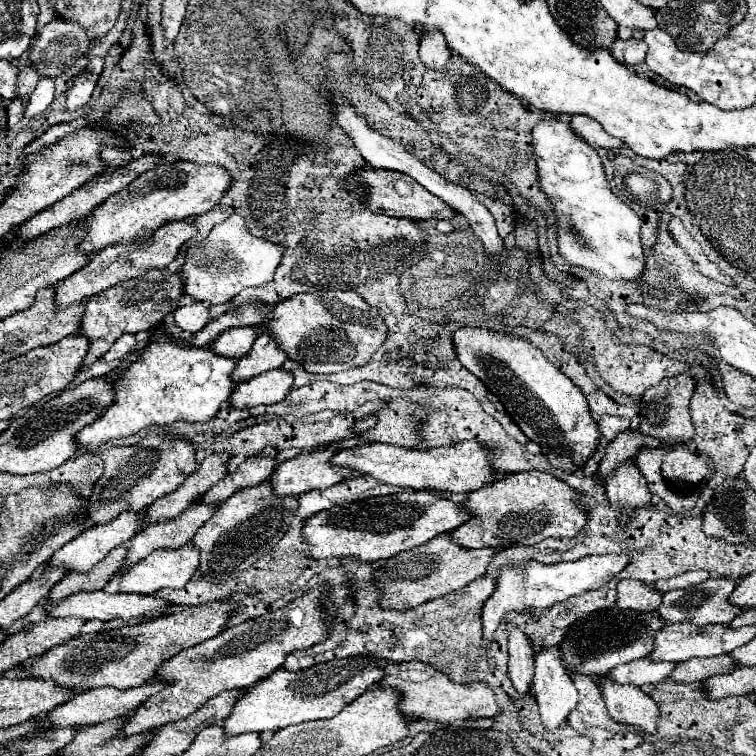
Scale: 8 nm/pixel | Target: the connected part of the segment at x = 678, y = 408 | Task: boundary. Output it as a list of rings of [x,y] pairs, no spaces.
[[[686,373],[680,377],[670,377],[660,381],[658,385],[646,389],[640,401],[640,433],[658,437],[662,445],[678,445],[678,443],[688,443],[694,437],[694,425],[688,413],[688,403],[694,391],[694,381]]]

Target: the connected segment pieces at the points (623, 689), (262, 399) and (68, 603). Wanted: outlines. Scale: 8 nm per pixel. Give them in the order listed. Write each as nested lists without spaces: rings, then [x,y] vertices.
[[[602,677],[602,697],[610,717],[616,723],[640,727],[644,733],[656,733],[660,709],[658,703],[634,685],[614,685]]]
[[[272,369],[264,375],[256,375],[246,383],[238,383],[230,395],[232,409],[248,409],[254,405],[278,403],[292,387],[292,375],[284,369]]]
[[[92,591],[92,593],[76,593],[66,597],[62,603],[58,605],[48,605],[46,601],[42,601],[42,607],[46,609],[46,613],[50,617],[80,617],[84,621],[124,621],[128,623],[130,619],[154,619],[160,615],[168,615],[172,603],[162,599],[162,597],[154,597],[154,595],[110,595],[104,591]]]

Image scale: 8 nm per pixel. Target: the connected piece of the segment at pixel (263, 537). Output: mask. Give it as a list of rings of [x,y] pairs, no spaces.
[[[268,483],[246,487],[228,501],[224,501],[216,513],[204,523],[190,541],[200,551],[198,573],[212,583],[222,583],[238,577],[242,571],[250,569],[254,561],[264,557],[284,537],[288,527],[292,525],[298,511],[298,497],[276,497],[270,491]]]

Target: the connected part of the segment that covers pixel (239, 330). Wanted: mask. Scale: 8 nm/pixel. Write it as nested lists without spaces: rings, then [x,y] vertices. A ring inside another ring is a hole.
[[[232,327],[232,329],[220,333],[220,337],[216,337],[216,341],[212,341],[210,351],[220,357],[240,359],[242,355],[246,355],[250,351],[256,335],[258,335],[256,327]]]

